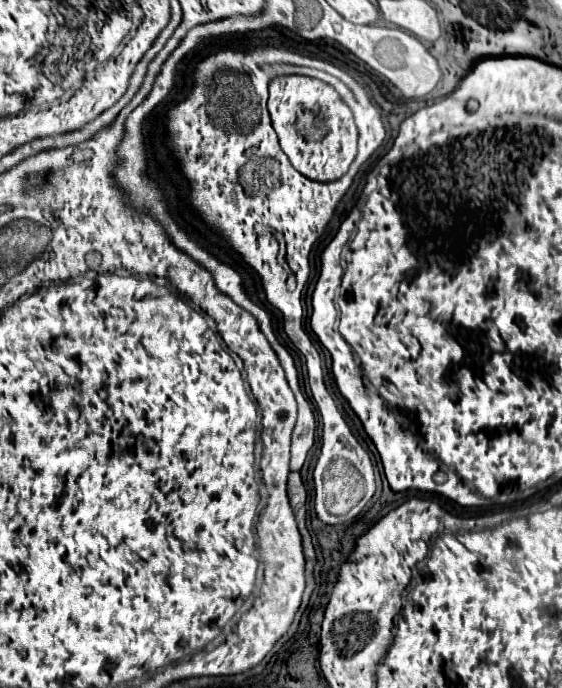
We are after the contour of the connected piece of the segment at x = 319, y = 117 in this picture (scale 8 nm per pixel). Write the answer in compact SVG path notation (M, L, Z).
M307 76L277 78L269 86L269 114L283 152L303 176L331 182L349 170L357 154L357 128L351 110L329 84Z

